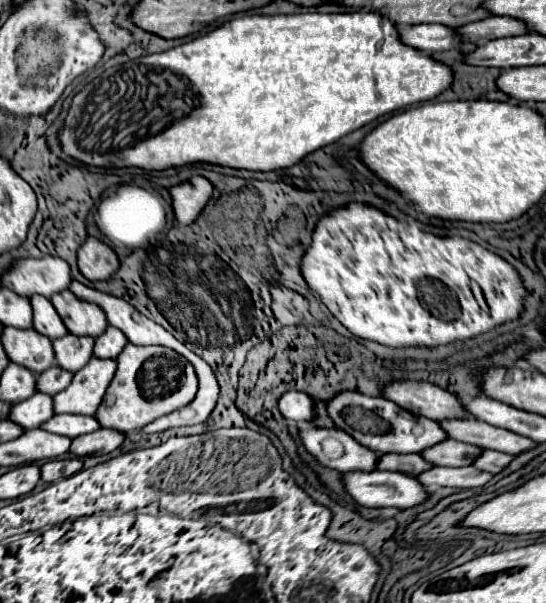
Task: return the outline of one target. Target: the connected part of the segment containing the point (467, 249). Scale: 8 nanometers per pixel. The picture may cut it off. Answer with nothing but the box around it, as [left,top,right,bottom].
[302,203,524,347]

